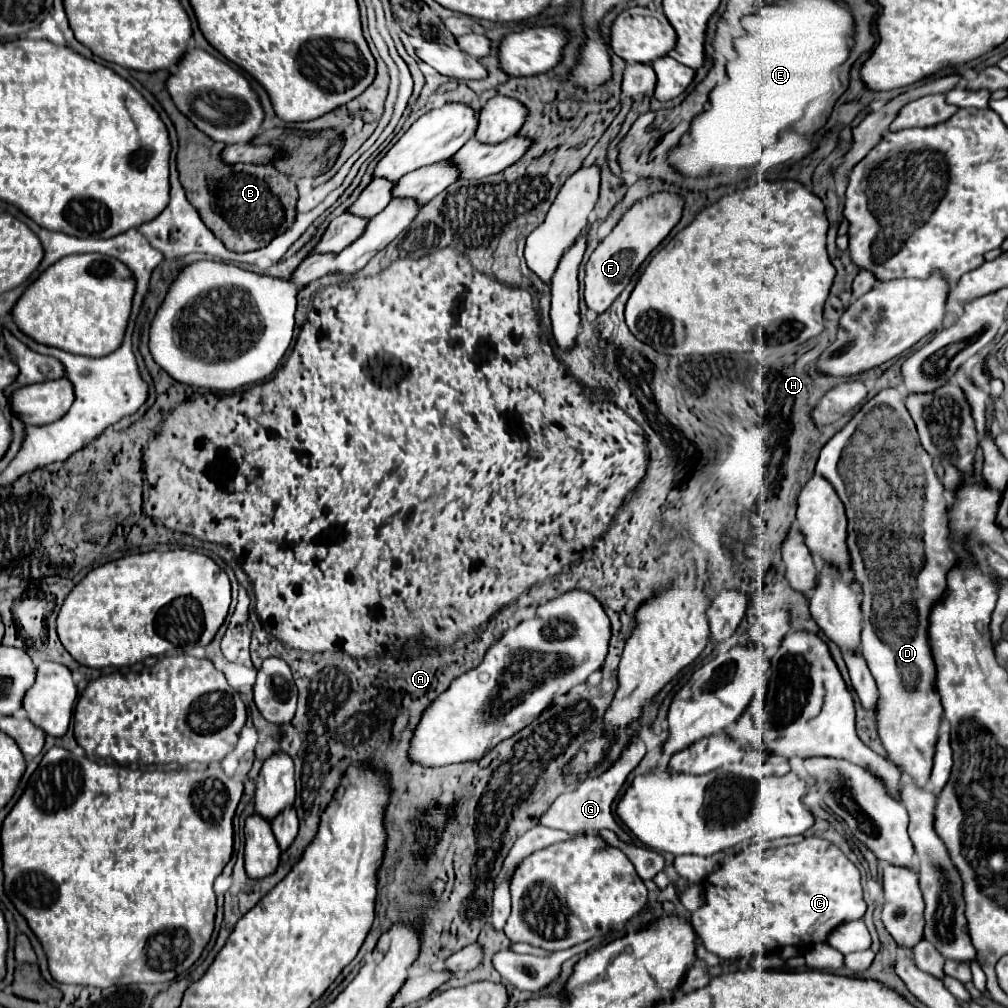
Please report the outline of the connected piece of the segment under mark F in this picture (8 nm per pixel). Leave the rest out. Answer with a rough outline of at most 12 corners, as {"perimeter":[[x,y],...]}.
{"perimeter":[[681,198],[639,200],[585,264],[603,314],[679,222]]}

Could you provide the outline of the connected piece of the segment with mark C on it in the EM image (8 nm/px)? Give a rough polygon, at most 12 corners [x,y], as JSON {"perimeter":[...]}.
{"perimeter":[[823,838],[745,848],[691,914],[725,960],[825,942],[867,910]]}

